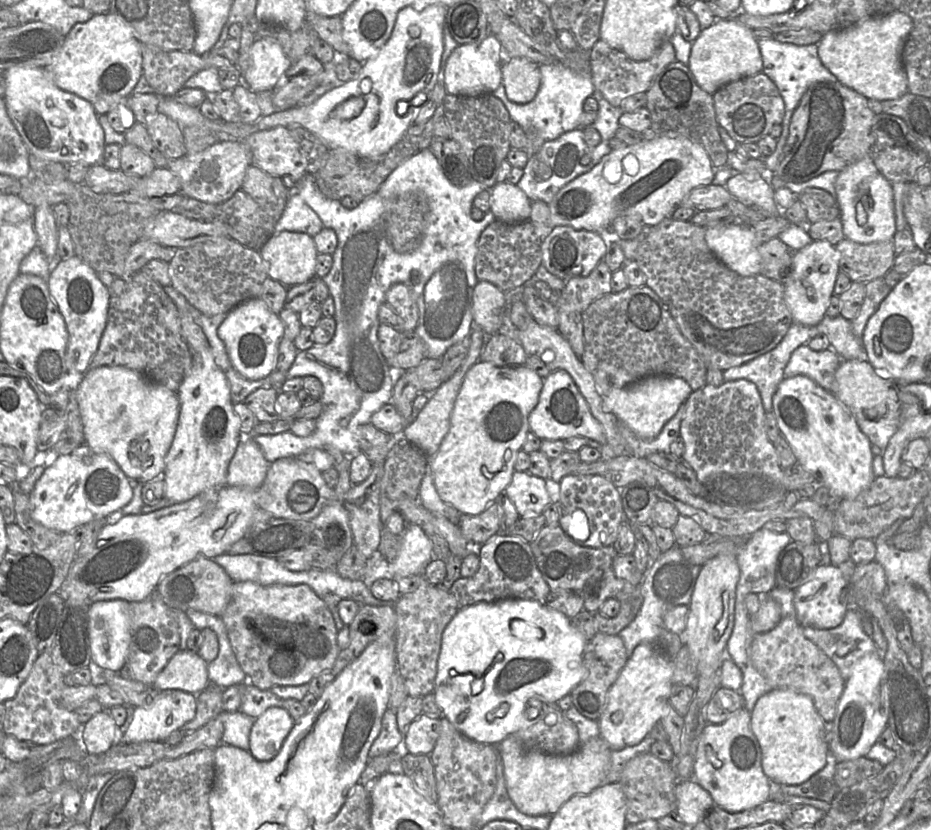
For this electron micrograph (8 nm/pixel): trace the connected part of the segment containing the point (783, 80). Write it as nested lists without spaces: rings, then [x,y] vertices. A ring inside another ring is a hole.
[[[772,38],[759,40],[758,45],[763,60],[762,72],[775,83],[785,104],[785,113],[781,123],[782,133],[777,139],[776,149],[770,156],[763,158],[767,170],[774,171],[777,168],[779,157],[787,142],[791,118],[804,93],[814,83],[836,82],[837,78],[821,62],[818,56],[817,44],[797,46],[782,43]]]

